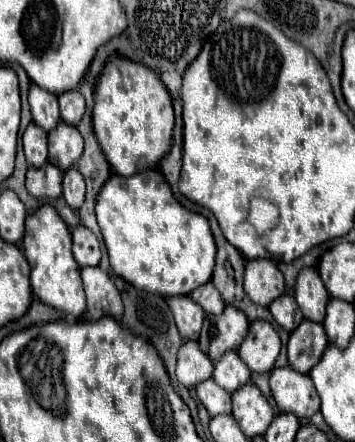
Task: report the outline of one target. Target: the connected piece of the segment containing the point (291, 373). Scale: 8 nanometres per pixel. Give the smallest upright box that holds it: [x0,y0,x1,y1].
[270,367,320,419]

